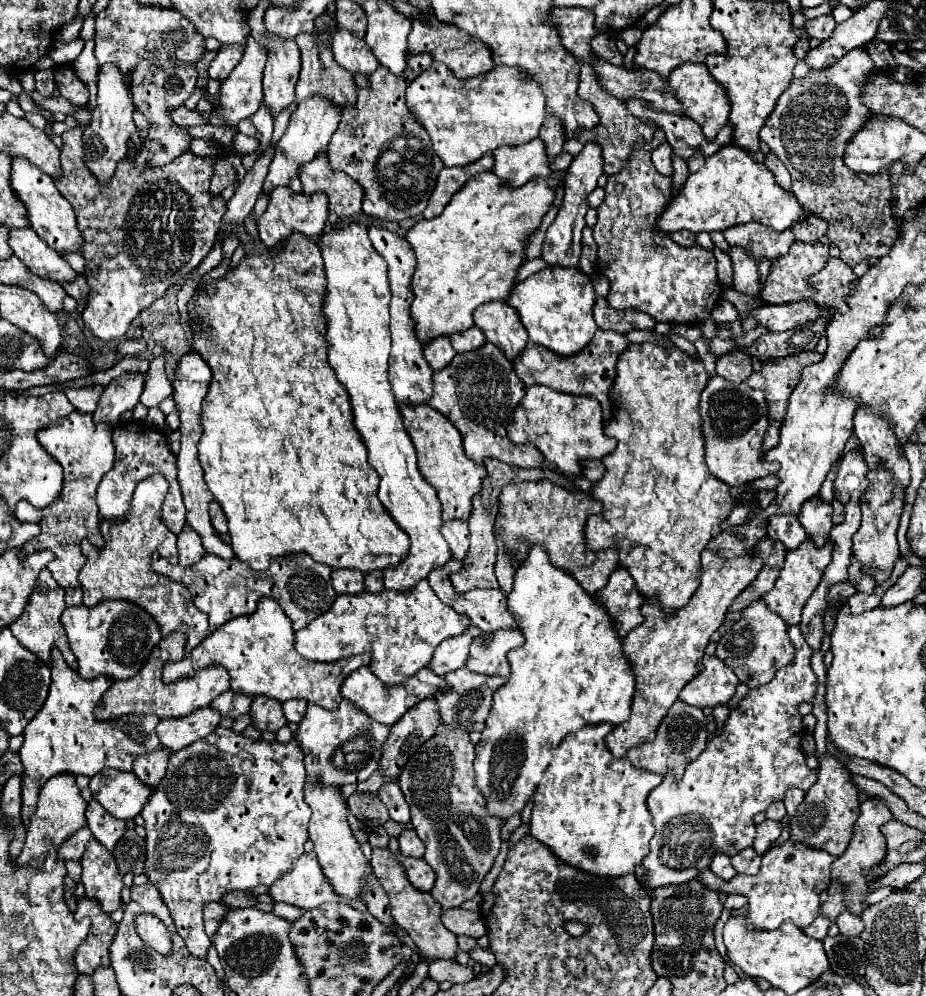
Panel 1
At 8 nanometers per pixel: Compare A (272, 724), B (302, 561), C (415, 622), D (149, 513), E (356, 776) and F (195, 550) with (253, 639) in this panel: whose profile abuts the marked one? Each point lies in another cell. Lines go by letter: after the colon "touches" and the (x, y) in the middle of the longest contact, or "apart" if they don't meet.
A: touches (268, 697)
B: touches (256, 609)
C: touches (314, 661)
D: touches (197, 644)
E: touches (324, 707)
F: apart

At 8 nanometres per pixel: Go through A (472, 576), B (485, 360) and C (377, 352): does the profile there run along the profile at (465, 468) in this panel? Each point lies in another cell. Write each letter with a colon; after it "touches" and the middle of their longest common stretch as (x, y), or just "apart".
A: touches (476, 493)
B: touches (459, 433)
C: touches (418, 465)

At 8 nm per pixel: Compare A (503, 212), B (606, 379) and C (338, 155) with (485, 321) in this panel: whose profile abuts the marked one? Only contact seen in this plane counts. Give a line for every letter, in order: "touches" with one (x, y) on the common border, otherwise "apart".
A: touches (484, 303)
B: touches (521, 352)
C: apart

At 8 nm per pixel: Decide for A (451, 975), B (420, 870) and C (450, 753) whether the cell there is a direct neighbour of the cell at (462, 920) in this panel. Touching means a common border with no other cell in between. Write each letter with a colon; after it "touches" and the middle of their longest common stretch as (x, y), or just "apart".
A: apart
B: apart
C: touches (452, 907)

